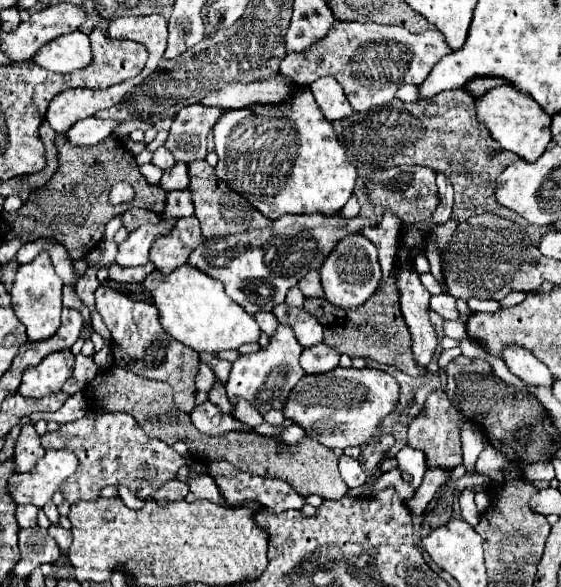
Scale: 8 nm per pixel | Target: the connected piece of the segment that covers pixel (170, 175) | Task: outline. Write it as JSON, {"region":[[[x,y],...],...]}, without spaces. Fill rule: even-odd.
{"region":[[[177,161],[171,169],[163,173],[161,179],[161,189],[163,191],[177,191],[177,189],[187,189],[189,187],[189,173],[187,173],[187,163]]]}

